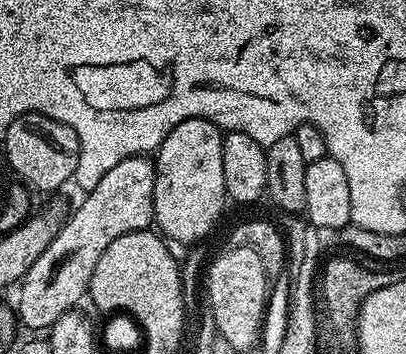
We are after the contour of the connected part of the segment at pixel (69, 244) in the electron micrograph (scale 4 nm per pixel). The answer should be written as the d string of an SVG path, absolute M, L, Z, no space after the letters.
M138 154L129 160L121 160L114 168L109 168L97 184L82 195L83 203L75 210L72 218L68 217L59 234L53 236L53 244L33 260L33 268L29 268L27 275L23 277L19 290L19 306L17 305L17 318L31 329L31 332L47 332L57 320L65 313L76 309L82 298L88 297L91 281L93 280L93 268L97 268L97 260L101 260L101 252L117 240L117 236L125 236L129 232L146 230L155 220L155 160L146 154Z

